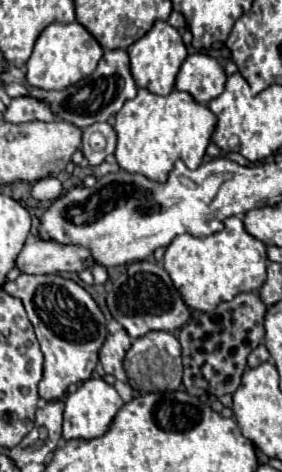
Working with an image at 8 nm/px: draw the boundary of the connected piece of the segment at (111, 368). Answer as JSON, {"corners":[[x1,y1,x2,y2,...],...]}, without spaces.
{"corners":[[117,331,115,335,109,335,105,339,103,347,99,349,99,361,107,375,113,375,119,381,127,381,123,371,123,357,129,347,131,347,131,339,127,331]]}

